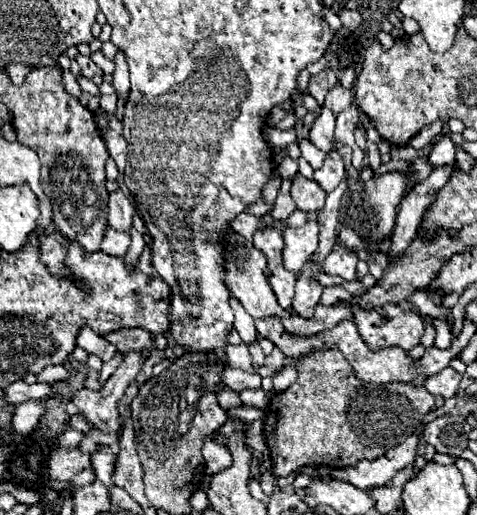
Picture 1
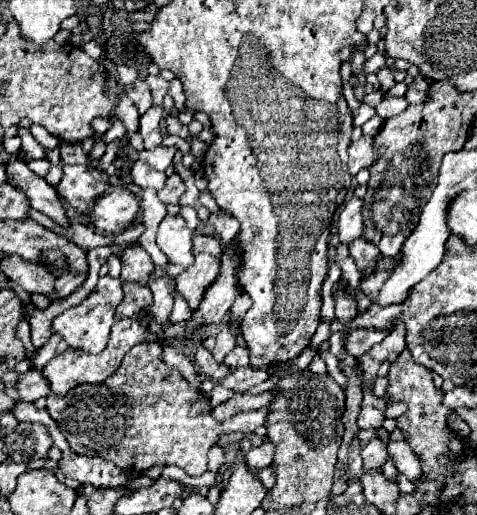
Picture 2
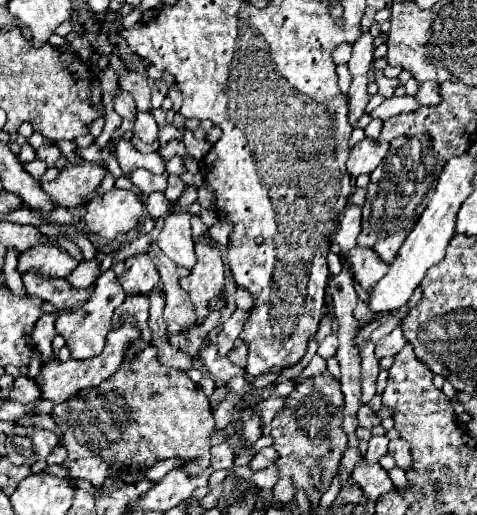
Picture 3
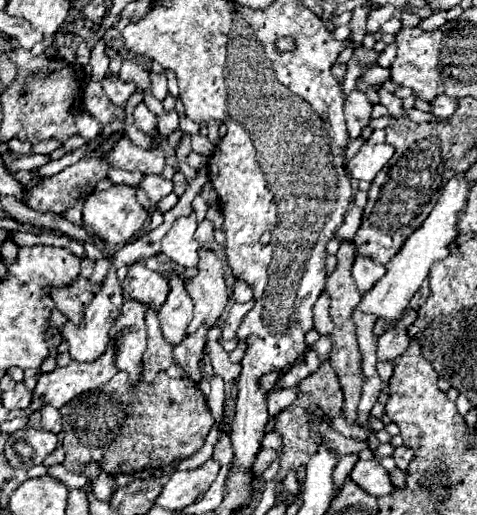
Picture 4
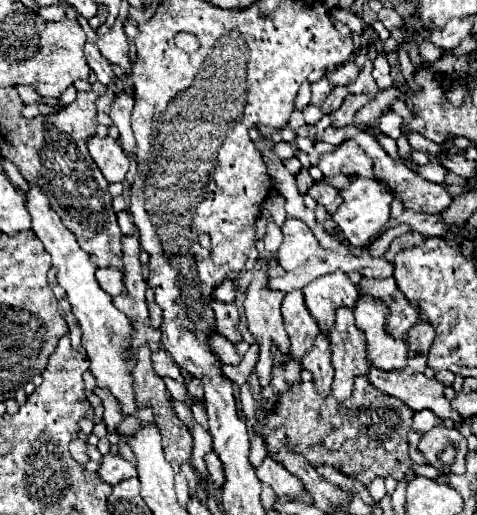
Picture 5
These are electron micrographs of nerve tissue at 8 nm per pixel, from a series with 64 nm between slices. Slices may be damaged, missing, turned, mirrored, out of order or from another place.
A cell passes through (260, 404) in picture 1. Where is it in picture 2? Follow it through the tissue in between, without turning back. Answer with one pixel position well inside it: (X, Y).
(220, 395)

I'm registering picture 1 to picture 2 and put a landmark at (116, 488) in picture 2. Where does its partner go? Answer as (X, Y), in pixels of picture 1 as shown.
(361, 483)

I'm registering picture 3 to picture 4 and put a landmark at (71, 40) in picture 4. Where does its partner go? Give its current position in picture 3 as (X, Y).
(69, 39)

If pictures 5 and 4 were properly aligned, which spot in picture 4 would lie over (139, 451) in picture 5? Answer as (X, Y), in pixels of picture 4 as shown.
(339, 452)

